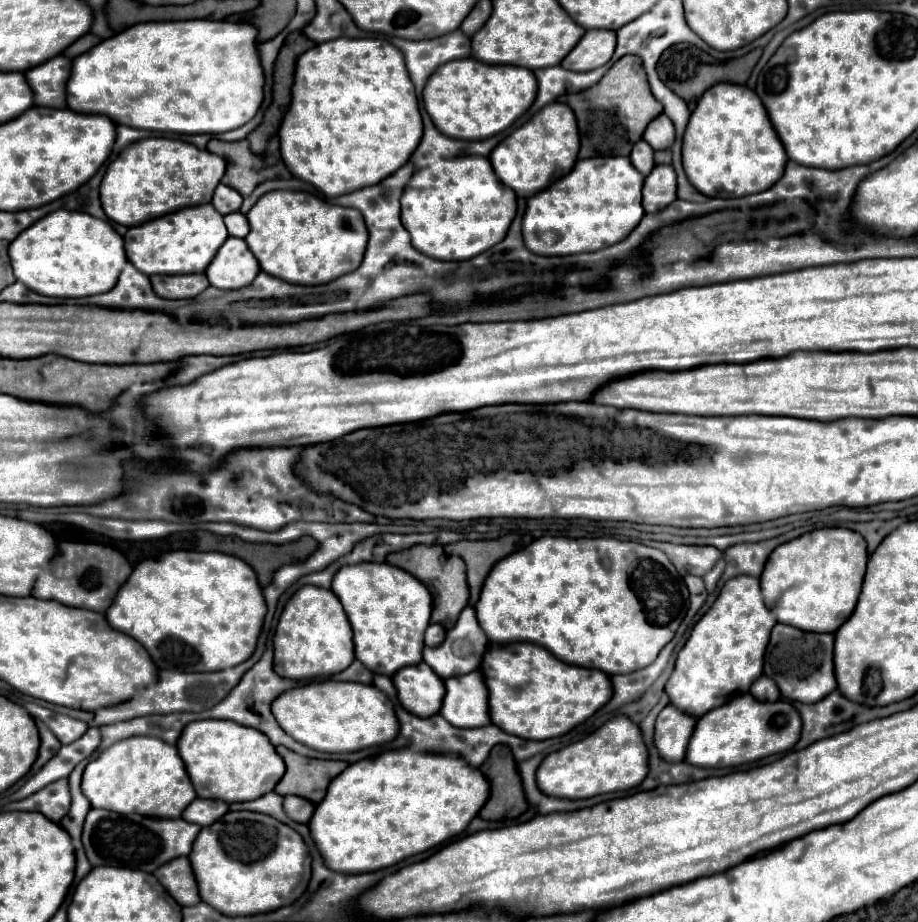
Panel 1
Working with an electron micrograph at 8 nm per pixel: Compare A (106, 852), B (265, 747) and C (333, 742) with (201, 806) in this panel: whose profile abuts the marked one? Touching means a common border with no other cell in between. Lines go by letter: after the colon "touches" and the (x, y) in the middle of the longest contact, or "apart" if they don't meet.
A: touches (191, 822)
B: touches (213, 798)
C: apart

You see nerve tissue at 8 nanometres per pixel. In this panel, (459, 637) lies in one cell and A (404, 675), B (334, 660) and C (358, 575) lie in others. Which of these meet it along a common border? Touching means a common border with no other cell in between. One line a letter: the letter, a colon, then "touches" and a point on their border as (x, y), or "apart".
A: touches (433, 670)
B: apart
C: touches (422, 653)

